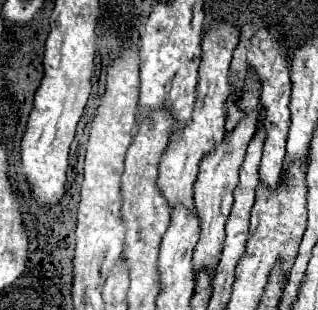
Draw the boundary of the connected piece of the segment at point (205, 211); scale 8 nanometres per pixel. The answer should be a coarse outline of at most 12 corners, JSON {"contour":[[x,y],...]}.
{"contour":[[256,76],[240,108],[246,118],[200,162],[194,204],[200,240],[192,262],[216,270],[238,170],[256,132]]}

